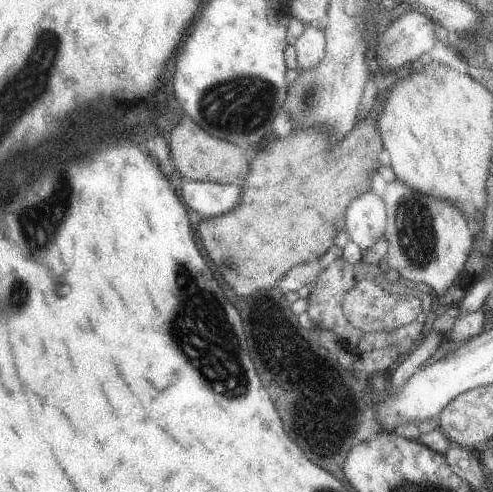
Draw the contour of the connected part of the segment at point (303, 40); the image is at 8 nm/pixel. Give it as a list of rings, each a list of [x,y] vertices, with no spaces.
[[[321,24],[305,25],[302,33],[294,41],[293,48],[296,55],[297,69],[312,69],[322,59],[326,46],[326,37],[323,35]]]

